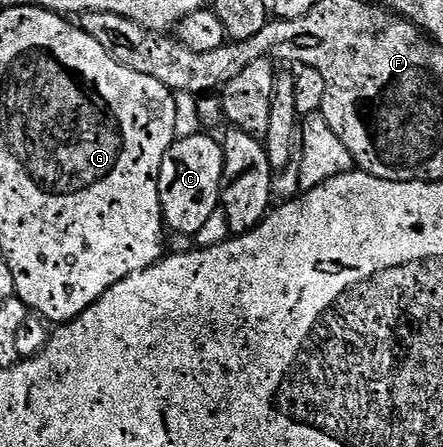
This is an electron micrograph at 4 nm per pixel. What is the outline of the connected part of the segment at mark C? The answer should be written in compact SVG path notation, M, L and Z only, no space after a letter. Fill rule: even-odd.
M200 134L190 136L184 140L176 139L175 143L167 151L167 156L163 160L163 165L159 171L159 197L163 207L163 219L166 227L187 238L193 238L201 226L209 218L209 214L220 211L221 197L223 195L223 145L218 139L214 140L214 135Z

